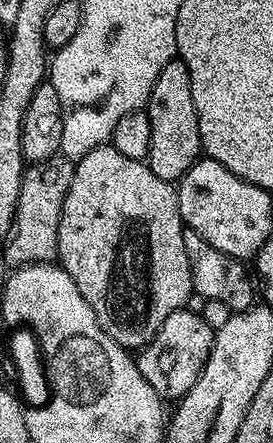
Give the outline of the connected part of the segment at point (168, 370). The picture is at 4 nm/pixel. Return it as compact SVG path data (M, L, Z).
M186 307L176 309L167 319L163 319L163 327L159 327L156 335L150 339L136 354L135 360L143 379L163 399L180 399L192 387L195 379L201 374L205 360L213 346L214 329L202 319L200 312Z

